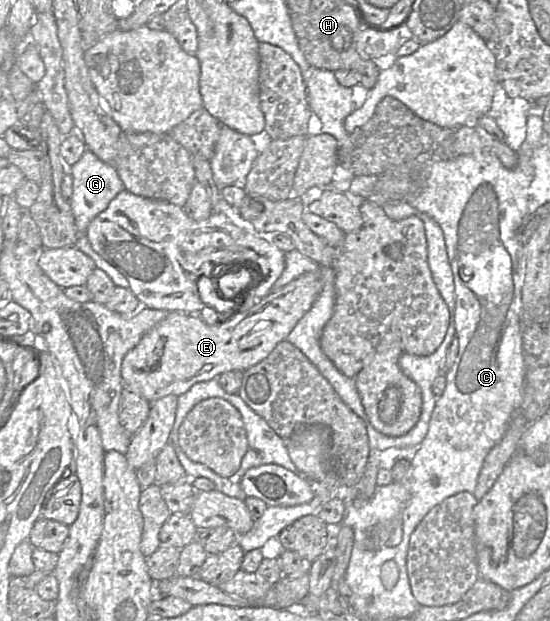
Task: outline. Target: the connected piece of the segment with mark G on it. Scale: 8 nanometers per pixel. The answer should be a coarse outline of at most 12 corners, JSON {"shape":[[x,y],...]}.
{"shape":[[86,149],[68,171],[75,247],[115,286],[126,277],[92,249],[90,222],[125,189],[115,166]]}

